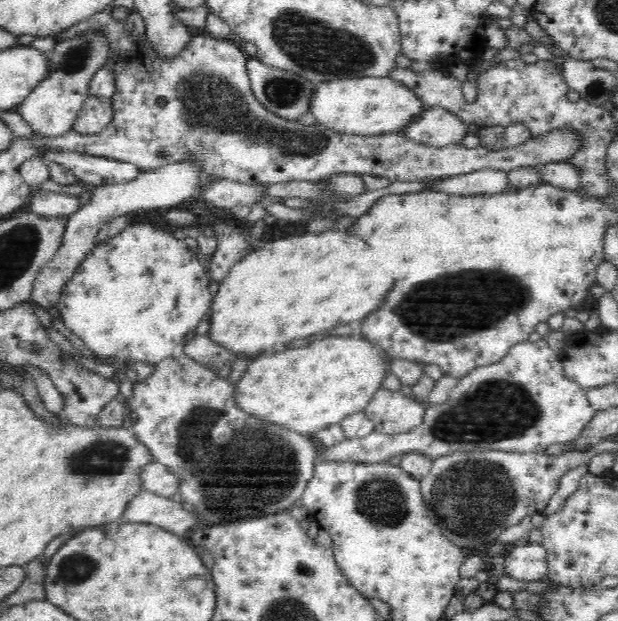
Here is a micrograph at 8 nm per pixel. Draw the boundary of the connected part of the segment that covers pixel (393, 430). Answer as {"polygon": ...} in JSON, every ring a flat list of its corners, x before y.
{"polygon":[[382,385,363,410,374,423,375,431,389,435,410,432,423,423,425,414,424,403,403,394,400,389,391,391]]}

